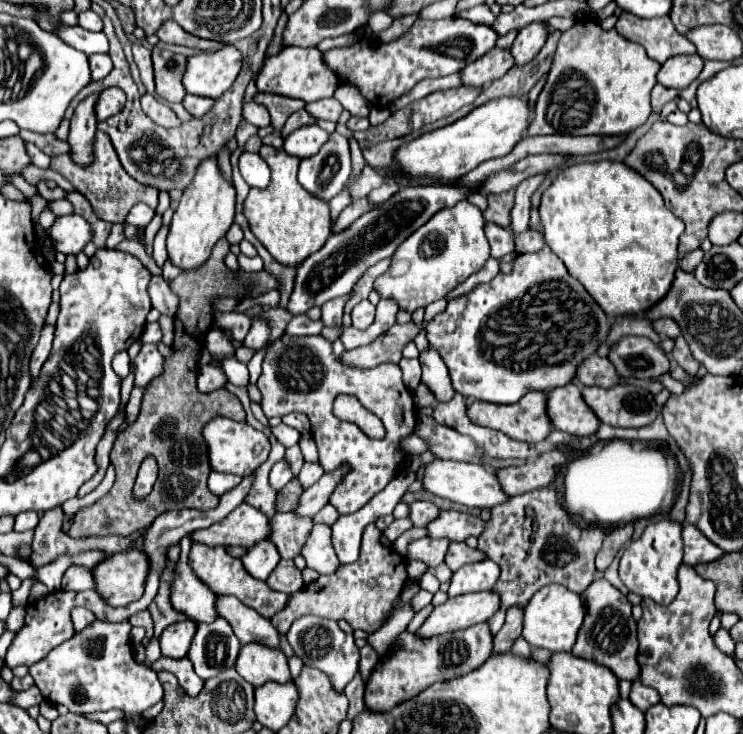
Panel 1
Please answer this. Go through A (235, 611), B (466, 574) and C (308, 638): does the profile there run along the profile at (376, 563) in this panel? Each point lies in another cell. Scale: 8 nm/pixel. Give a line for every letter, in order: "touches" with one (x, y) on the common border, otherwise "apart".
A: touches (273, 626)
B: apart
C: touches (310, 615)

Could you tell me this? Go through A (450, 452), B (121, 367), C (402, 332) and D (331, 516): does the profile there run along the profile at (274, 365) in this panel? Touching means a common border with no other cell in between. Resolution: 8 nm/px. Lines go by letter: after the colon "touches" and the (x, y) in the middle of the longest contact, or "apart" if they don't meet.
A: touches (415, 424)
B: apart
C: touches (365, 368)
D: touches (335, 507)

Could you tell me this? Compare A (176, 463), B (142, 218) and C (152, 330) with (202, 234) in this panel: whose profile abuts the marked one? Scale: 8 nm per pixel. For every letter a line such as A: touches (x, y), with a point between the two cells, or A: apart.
A: touches (207, 258)
B: apart
C: apart

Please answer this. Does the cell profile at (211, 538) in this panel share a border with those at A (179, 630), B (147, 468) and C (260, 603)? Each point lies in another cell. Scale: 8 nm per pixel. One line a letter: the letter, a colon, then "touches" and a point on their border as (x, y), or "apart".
A: apart
B: apart
C: touches (210, 545)

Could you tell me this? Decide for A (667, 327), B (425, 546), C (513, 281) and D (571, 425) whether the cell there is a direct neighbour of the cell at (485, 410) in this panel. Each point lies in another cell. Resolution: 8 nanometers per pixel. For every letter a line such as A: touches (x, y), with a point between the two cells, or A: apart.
A: apart
B: apart
C: touches (508, 403)
D: touches (547, 412)

